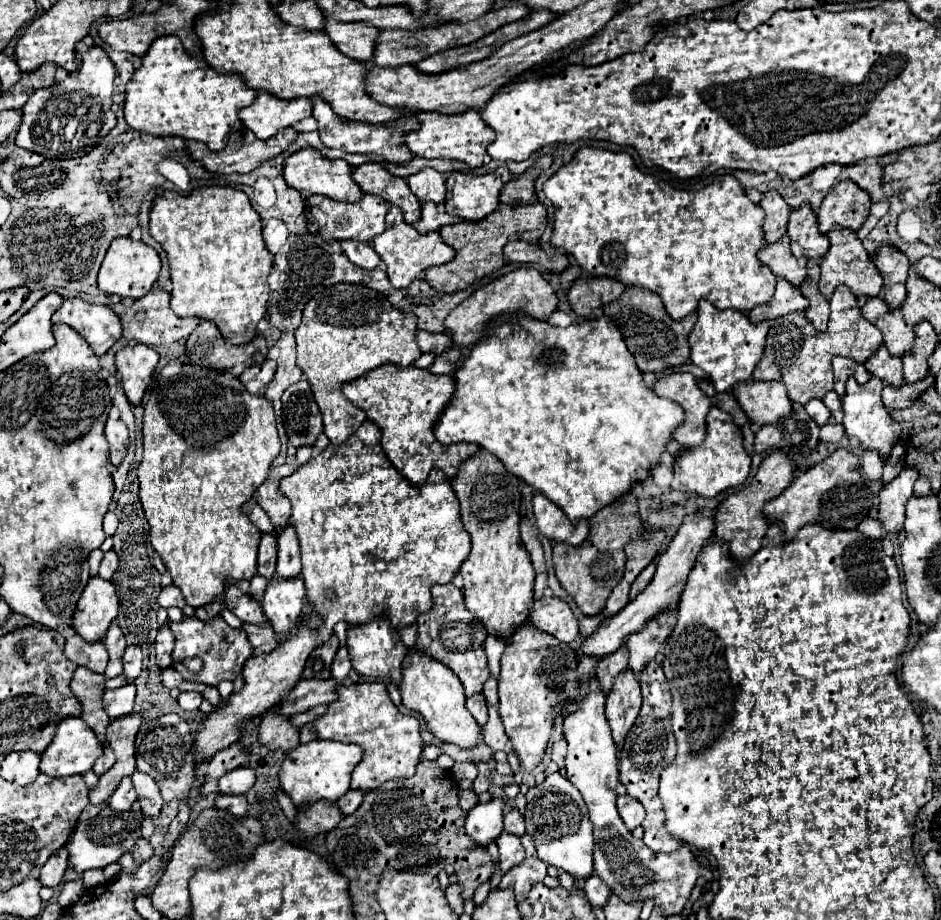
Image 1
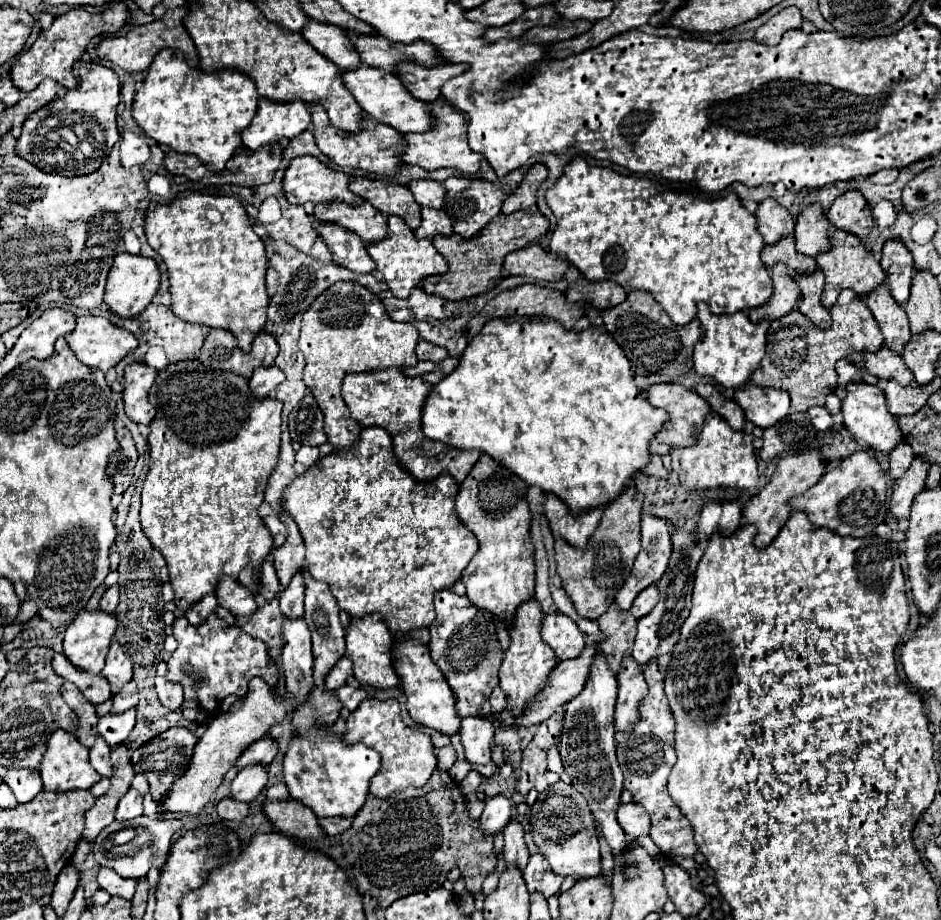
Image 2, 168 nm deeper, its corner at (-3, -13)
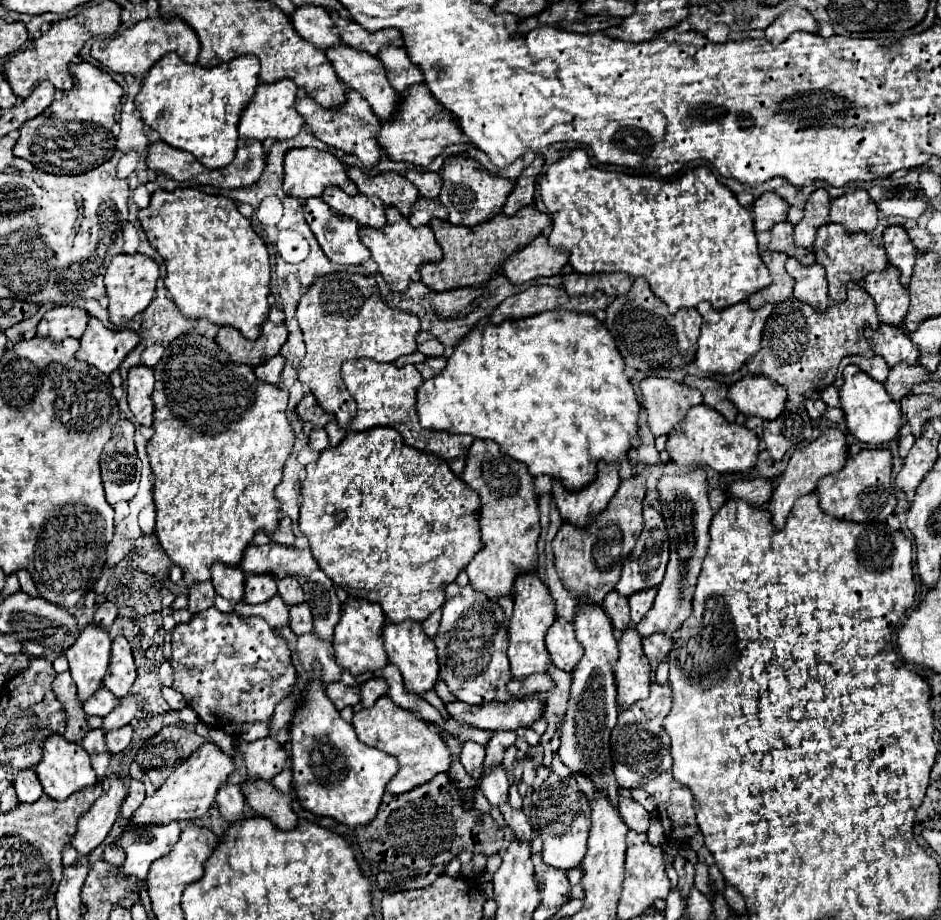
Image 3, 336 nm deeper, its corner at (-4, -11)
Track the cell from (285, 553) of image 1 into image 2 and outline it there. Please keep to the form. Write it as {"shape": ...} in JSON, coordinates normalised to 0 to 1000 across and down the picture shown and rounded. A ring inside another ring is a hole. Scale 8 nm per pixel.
{"shape":[[[323,621],[312,623],[310,632],[298,645],[298,662],[304,671],[317,671],[323,666]]]}

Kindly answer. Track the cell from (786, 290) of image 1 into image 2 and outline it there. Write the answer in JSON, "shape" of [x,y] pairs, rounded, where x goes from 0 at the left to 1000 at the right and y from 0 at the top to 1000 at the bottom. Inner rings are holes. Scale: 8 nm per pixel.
{"shape":[[[825,288],[825,292],[820,292],[820,305],[823,305],[823,321],[814,332],[797,338],[795,345],[799,351],[808,351],[812,347],[816,349],[829,347],[842,340],[850,327],[850,314],[833,288]]]}

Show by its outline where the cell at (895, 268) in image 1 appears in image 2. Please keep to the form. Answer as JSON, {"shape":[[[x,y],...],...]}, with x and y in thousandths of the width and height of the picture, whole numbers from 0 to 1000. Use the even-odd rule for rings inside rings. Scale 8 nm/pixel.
{"shape":[[[946,260],[939,264],[935,288],[944,299],[946,318],[954,332],[961,332],[967,323],[967,305],[971,301],[971,284],[956,260]]]}

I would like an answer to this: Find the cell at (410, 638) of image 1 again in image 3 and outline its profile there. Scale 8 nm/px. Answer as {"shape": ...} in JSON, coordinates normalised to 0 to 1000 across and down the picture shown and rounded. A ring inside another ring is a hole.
{"shape":[[[464,662],[454,675],[450,675],[450,686],[452,686],[456,692],[462,692],[462,690],[464,690],[467,673],[469,673],[469,662]]]}

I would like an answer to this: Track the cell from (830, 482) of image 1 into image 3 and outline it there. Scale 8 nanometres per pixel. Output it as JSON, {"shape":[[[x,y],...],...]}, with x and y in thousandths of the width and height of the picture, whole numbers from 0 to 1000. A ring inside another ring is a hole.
{"shape":[[[917,488],[911,495],[902,495],[896,512],[870,523],[868,538],[870,538],[872,553],[885,562],[911,566],[911,568],[915,568],[915,566],[940,566],[953,551],[953,540],[951,540],[949,525],[947,525],[947,508],[949,505],[947,505],[947,490],[945,488]]]}

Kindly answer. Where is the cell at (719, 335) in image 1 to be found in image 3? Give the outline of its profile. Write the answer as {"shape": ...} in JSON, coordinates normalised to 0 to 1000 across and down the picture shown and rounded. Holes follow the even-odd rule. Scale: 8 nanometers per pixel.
{"shape":[[[751,327],[741,332],[741,338],[747,342],[747,355],[745,355],[745,366],[743,366],[743,377],[739,384],[739,397],[745,403],[753,405],[781,405],[790,399],[790,395],[802,386],[809,377],[809,362],[813,347],[821,338],[821,329],[813,329],[807,336],[798,336],[794,327],[787,327],[783,332],[777,332],[773,336],[758,336]]]}

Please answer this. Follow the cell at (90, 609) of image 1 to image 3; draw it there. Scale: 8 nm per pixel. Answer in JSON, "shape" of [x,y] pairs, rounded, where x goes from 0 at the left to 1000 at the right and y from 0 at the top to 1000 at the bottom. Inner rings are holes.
{"shape":[[[92,679],[86,684],[86,690],[69,714],[73,716],[73,729],[78,740],[82,742],[82,762],[90,764],[109,740],[109,734],[116,725],[116,708],[118,692],[112,684],[103,679]]]}

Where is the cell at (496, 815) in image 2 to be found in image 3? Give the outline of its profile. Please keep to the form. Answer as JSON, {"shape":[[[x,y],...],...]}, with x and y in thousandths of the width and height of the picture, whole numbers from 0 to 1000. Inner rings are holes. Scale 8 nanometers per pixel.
{"shape":[[[532,832],[520,836],[513,842],[513,847],[509,849],[509,858],[513,860],[513,864],[518,866],[518,871],[524,877],[530,877],[530,873],[537,873],[539,871],[539,860],[541,860],[539,838]]]}

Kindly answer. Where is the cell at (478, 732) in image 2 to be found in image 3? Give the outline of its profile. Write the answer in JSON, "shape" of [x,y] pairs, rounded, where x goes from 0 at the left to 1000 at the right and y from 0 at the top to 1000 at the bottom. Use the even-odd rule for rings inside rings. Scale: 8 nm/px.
{"shape":[[[492,808],[492,816],[490,816],[490,832],[494,834],[494,838],[507,847],[513,838],[513,825],[515,825],[515,812],[507,810],[507,808]]]}

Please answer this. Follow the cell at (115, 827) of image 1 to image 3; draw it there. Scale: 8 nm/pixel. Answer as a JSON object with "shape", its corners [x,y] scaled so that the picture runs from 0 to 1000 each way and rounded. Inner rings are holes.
{"shape":[[[188,892],[171,899],[137,899],[124,912],[135,927],[129,947],[133,951],[146,951],[148,955],[156,955],[158,942],[169,932],[175,932],[192,908],[192,899]]]}

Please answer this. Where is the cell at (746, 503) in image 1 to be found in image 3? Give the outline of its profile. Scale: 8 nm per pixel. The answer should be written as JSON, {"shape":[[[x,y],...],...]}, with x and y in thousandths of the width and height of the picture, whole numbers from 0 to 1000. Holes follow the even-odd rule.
{"shape":[[[879,466],[872,471],[870,477],[858,482],[853,488],[847,488],[843,492],[843,497],[838,499],[834,514],[830,516],[830,521],[824,527],[819,547],[815,549],[815,553],[819,555],[819,562],[821,562],[824,575],[834,573],[834,564],[849,540],[864,536],[868,532],[868,523],[875,521],[877,516],[894,512],[898,508],[898,501],[900,501],[900,477],[898,477],[898,471],[894,466]]]}

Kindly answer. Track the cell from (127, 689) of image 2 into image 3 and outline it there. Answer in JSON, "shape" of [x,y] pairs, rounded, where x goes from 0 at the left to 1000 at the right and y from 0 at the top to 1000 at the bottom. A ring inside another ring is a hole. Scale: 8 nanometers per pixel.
{"shape":[[[135,755],[133,760],[129,760],[129,766],[116,775],[116,779],[109,782],[109,792],[112,795],[120,795],[126,792],[131,788],[137,788],[139,782],[146,775],[146,758],[143,755]]]}

